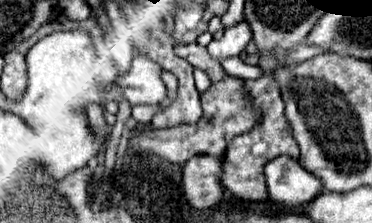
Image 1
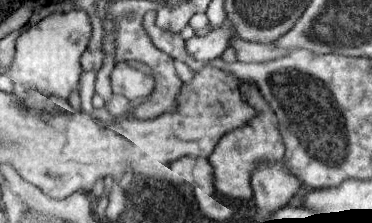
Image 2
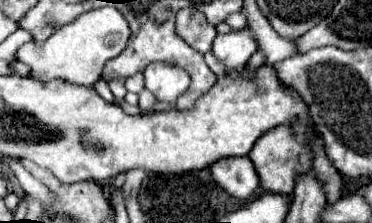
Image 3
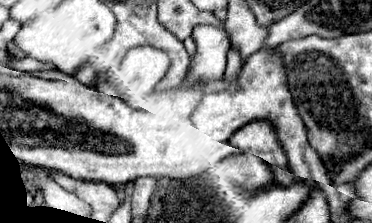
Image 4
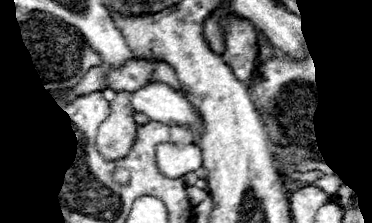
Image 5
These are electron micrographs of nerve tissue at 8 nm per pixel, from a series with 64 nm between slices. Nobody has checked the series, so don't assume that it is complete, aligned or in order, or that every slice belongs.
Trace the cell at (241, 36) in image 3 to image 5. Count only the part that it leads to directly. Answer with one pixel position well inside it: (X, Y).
(160, 102)

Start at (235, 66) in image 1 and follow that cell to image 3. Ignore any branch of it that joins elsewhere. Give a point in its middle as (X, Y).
(371, 104)

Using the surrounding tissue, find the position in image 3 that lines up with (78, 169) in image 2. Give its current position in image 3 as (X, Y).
(90, 155)

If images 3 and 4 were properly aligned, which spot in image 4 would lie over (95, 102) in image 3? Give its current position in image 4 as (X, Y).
(109, 104)

